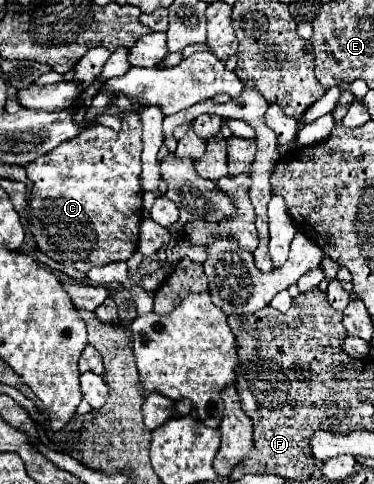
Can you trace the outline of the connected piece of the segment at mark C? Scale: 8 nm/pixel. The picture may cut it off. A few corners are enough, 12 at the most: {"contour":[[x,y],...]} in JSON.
{"contour":[[141,123],[31,161],[37,247],[81,273],[127,261]]}

